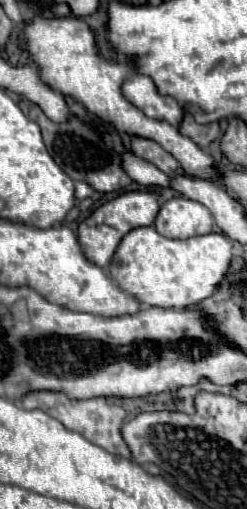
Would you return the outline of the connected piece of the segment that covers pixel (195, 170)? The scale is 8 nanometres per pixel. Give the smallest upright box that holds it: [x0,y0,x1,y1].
[23,16,223,184]

